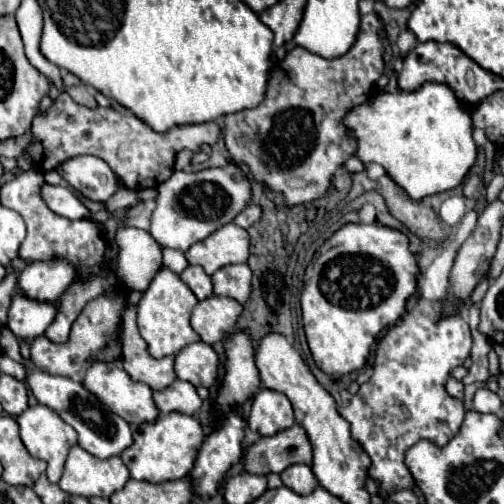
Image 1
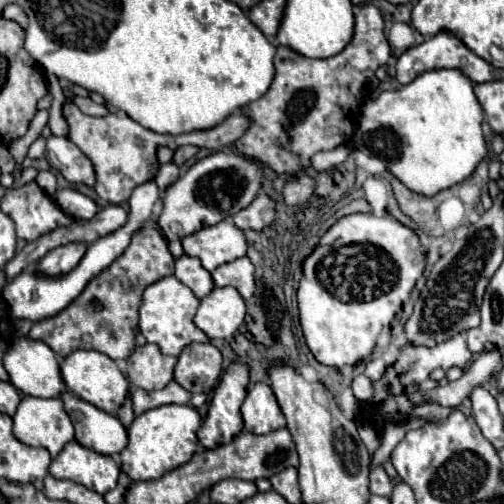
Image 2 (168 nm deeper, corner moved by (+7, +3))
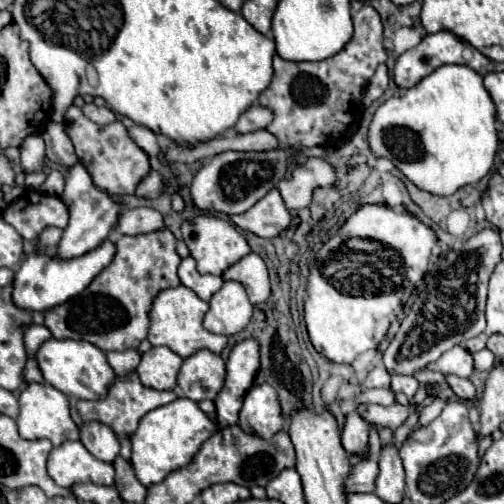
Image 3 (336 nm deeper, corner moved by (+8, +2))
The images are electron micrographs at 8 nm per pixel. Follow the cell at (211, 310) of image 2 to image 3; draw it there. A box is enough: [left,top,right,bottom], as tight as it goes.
[204,282,252,336]

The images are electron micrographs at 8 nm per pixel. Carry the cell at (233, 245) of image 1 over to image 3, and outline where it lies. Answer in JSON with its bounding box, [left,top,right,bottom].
[182,214,250,276]

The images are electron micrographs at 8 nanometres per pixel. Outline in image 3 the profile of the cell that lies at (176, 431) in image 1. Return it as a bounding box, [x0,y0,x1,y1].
[130,398,216,484]

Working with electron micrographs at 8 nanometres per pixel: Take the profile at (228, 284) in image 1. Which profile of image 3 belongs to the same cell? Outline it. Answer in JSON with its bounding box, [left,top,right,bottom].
[224,254,270,304]

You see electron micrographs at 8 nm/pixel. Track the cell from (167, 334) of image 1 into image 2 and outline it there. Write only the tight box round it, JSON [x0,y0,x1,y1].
[139,277,209,355]

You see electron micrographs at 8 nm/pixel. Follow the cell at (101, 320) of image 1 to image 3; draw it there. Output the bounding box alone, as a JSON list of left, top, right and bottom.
[44,228,178,352]

